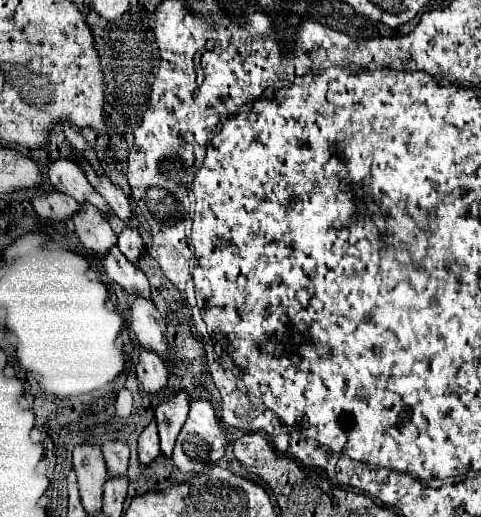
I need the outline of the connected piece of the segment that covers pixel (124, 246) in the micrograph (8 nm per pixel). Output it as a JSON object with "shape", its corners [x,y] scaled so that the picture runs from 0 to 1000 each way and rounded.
{"shape":[[[258,441],[245,456],[245,480],[249,487],[270,503],[270,507],[287,507],[291,499],[291,487],[295,487],[295,460],[291,453],[279,445],[279,441]]]}

